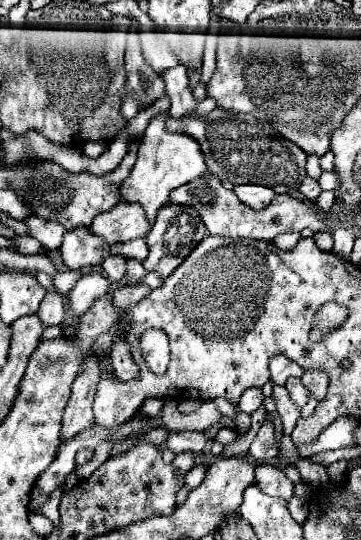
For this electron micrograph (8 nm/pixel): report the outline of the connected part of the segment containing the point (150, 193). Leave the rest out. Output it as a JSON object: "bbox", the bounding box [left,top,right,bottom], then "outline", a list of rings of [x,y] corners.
{"bbox":[119,114,207,224],"outline":[[[165,114],[159,118],[153,118],[141,136],[139,142],[139,156],[135,162],[135,168],[131,170],[129,178],[119,188],[119,198],[131,204],[143,206],[149,224],[155,222],[155,216],[159,208],[169,204],[171,190],[191,182],[197,176],[203,176],[207,172],[207,166],[203,162],[203,154],[199,152],[199,144],[191,140],[187,134],[171,134],[165,130]]]}

